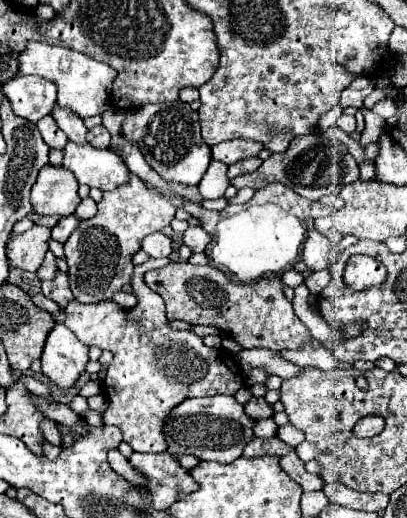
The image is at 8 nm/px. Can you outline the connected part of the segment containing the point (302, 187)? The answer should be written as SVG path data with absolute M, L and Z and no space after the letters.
M302 135L294 137L288 151L274 153L270 159L266 159L256 171L234 177L232 185L236 189L252 187L252 189L264 189L270 183L282 183L286 187L292 187L296 193L300 193L306 199L318 201L324 195L338 195L340 189L352 181L358 179L358 165L354 157L348 153L346 145L340 141L328 141L322 135Z

